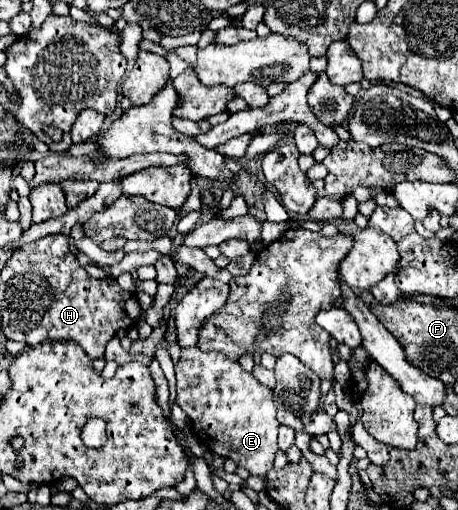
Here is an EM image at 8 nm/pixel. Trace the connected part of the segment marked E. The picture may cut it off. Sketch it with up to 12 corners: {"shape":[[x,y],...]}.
{"shape":[[182,349],[176,403],[200,443],[266,477],[272,391],[216,351]]}

